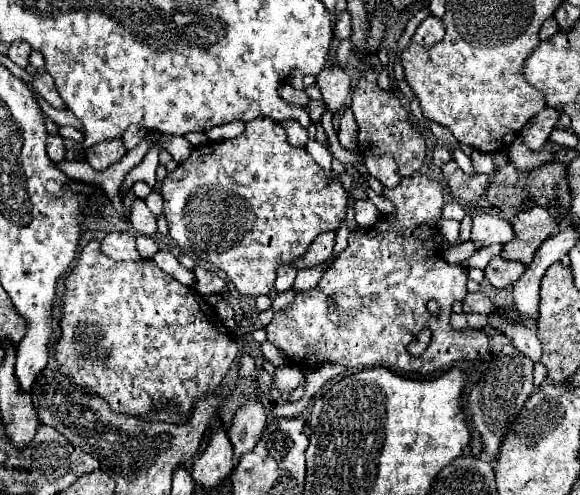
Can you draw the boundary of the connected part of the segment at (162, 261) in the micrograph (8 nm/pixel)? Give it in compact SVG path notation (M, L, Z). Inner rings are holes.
M158 251L158 253L152 257L152 261L154 261L162 271L166 271L166 273L172 275L174 279L178 279L182 285L192 287L192 285L196 283L194 273L188 271L186 267L182 267L172 253L168 253L168 251Z

